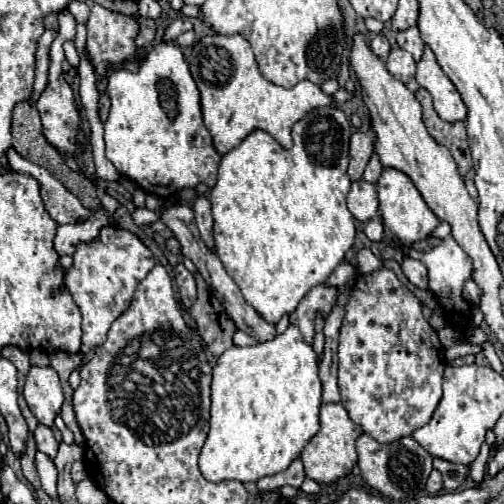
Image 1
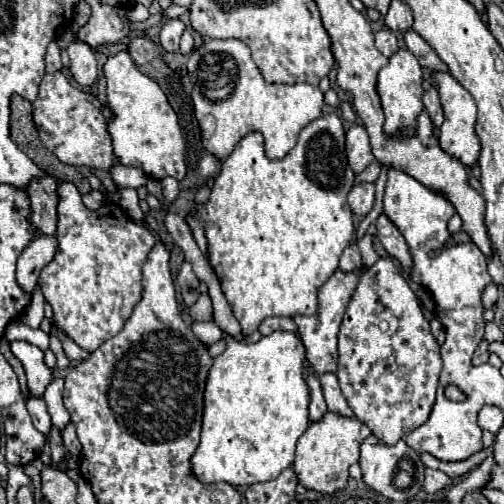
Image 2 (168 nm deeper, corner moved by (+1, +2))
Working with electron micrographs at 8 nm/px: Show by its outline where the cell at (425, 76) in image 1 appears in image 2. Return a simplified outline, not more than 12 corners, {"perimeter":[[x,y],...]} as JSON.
{"perimeter":[[433,72],[445,122],[439,146],[479,158],[475,100],[449,72]]}

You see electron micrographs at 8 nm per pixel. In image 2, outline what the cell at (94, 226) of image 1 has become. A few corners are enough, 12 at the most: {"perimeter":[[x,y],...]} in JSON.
{"perimeter":[[35,236],[17,260],[17,282],[33,292],[57,254],[55,236]]}

